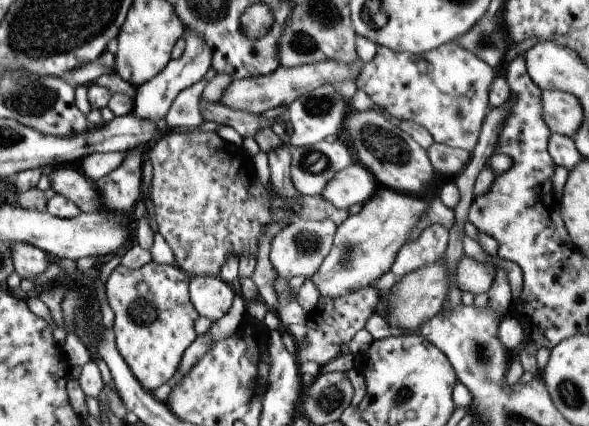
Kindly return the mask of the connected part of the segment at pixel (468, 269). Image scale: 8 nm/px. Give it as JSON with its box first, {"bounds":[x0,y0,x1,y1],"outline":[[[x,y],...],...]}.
{"bounds":[455,255,496,295],"outline":[[[465,255],[456,265],[455,284],[461,292],[471,295],[485,293],[496,276],[495,267],[489,262],[478,262]]]}

